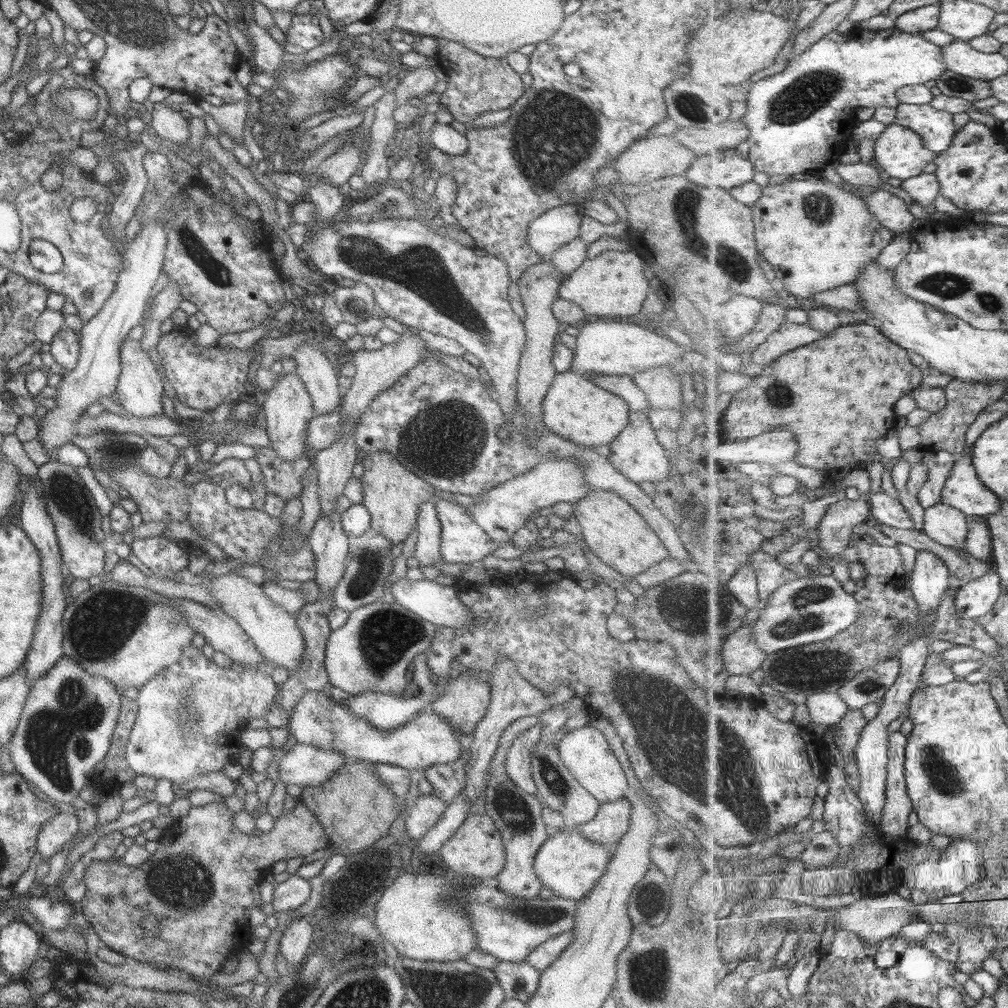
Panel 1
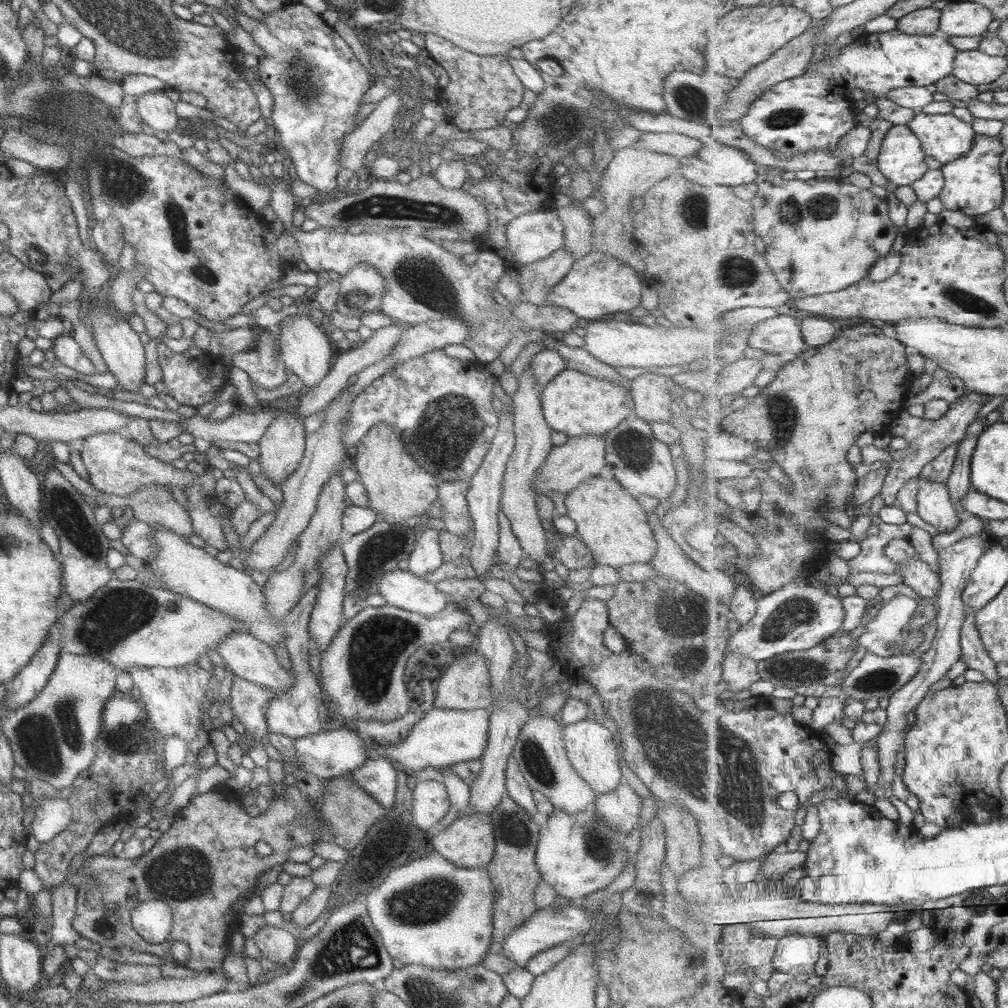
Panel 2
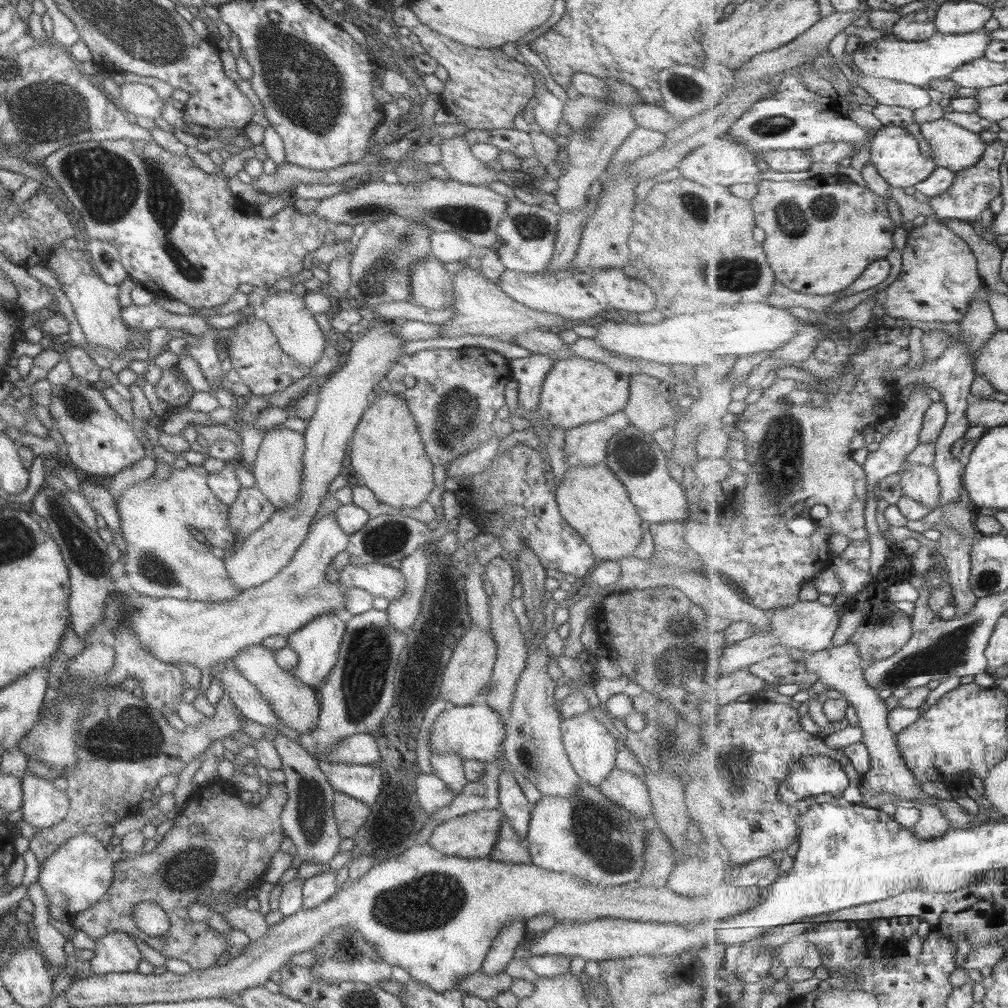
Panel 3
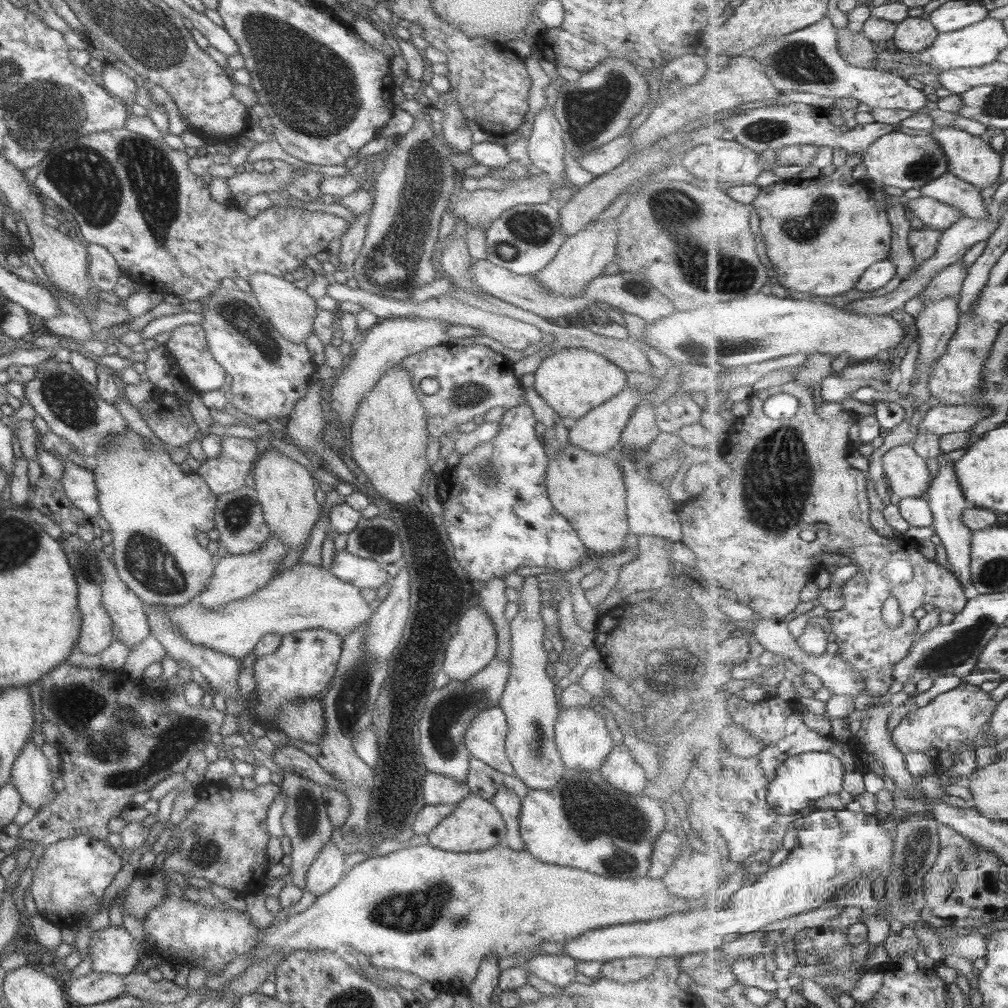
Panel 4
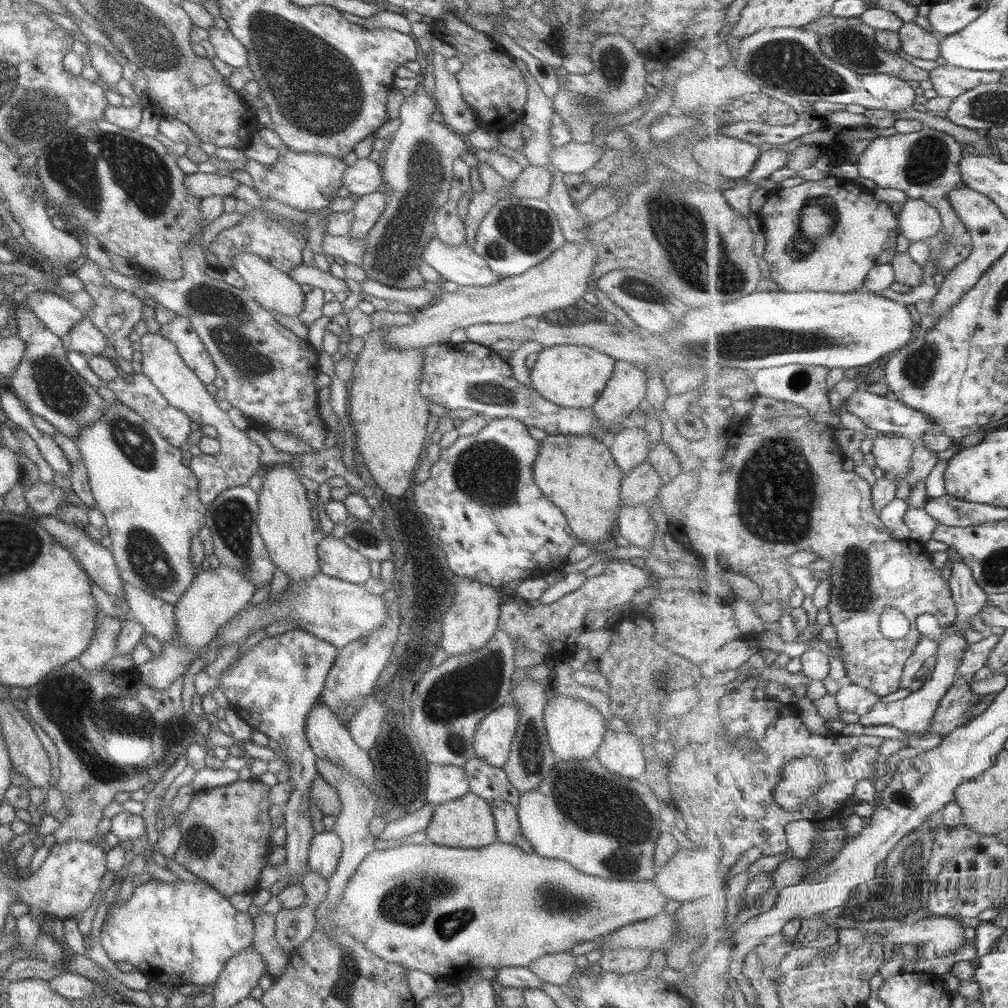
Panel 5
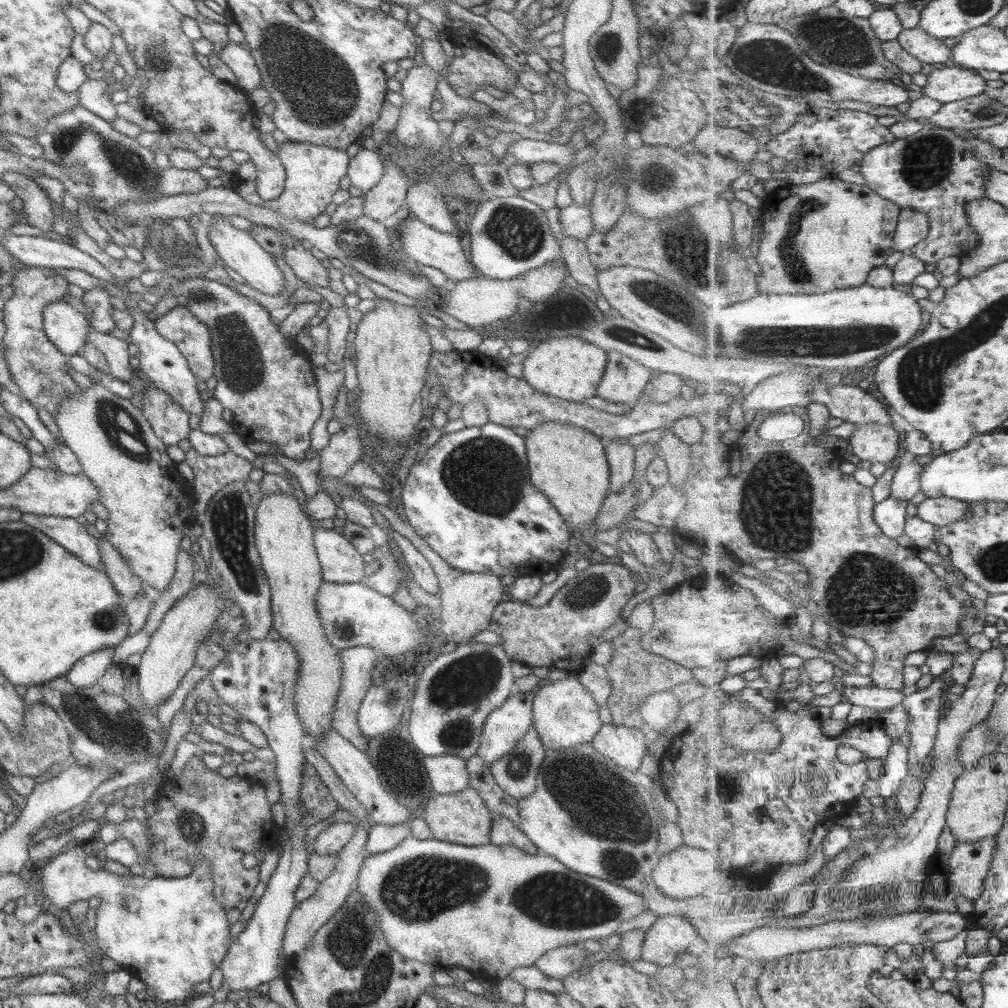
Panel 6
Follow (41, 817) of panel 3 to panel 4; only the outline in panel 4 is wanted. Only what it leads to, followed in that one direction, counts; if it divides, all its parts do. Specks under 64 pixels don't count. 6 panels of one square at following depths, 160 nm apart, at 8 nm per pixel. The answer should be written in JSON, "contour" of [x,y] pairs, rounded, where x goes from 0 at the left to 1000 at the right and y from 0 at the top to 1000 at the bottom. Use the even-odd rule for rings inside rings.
{"contour":[[[29,732],[23,745],[15,751],[10,765],[9,777],[15,782],[23,798],[36,808],[55,791],[56,785],[52,782],[54,772],[47,757],[41,744]]]}

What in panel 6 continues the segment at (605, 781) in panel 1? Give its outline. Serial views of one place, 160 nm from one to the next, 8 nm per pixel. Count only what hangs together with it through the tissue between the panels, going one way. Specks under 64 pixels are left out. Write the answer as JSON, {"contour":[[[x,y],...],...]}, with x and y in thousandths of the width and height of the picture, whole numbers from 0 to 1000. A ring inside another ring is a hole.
{"contour":[[[561,672],[540,676],[529,686],[528,722],[541,746],[582,739],[597,719],[592,704],[593,698],[590,698],[588,691],[574,679],[573,674]]]}

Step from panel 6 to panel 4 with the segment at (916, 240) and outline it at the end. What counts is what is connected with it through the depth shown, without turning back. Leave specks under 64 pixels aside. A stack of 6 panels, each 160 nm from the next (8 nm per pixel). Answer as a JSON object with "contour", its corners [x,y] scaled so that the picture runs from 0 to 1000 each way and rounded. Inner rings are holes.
{"contour":[[[920,194],[903,198],[899,204],[910,213],[918,225],[935,229],[943,226],[956,215],[956,210],[952,206]]]}

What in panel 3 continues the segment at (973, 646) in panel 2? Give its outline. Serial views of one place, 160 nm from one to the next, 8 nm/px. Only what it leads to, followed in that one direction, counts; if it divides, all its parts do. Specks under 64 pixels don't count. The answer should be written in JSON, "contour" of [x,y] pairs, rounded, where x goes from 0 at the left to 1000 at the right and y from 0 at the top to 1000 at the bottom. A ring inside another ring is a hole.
{"contour":[[[956,486],[952,490],[950,497],[936,501],[934,504],[926,505],[918,514],[914,516],[903,516],[899,520],[899,523],[904,527],[915,529],[918,526],[928,526],[935,531],[932,535],[933,544],[931,546],[938,556],[940,562],[940,577],[944,580],[944,588],[946,589],[946,601],[948,604],[946,613],[953,613],[959,611],[970,600],[972,594],[964,584],[962,580],[962,573],[964,570],[964,548],[967,542],[967,536],[971,531],[967,528],[965,522],[965,506],[963,501],[965,500],[962,490]]]}

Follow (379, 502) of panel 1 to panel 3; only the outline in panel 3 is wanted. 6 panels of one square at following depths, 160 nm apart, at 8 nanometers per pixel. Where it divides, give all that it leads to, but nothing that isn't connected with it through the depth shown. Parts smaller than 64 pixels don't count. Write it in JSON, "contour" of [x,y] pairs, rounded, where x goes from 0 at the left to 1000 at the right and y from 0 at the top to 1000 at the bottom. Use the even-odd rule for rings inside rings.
{"contour":[[[370,389],[352,423],[346,440],[346,458],[352,473],[371,493],[391,506],[416,502],[431,483],[429,460],[424,456],[406,406],[391,389]]]}

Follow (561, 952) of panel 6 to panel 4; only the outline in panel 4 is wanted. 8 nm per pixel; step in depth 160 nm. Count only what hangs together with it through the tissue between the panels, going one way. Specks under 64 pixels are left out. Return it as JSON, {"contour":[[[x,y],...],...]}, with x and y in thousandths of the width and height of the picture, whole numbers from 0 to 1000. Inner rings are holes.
{"contour":[[[557,946],[527,948],[519,957],[526,964],[549,978],[559,980],[574,970],[570,963],[571,953]]]}

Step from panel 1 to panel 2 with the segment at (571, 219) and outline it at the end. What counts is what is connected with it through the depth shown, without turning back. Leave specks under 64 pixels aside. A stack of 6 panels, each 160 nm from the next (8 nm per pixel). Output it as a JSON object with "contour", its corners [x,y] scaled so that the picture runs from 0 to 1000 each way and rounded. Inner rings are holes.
{"contour":[[[540,206],[535,209],[527,209],[512,214],[501,227],[502,241],[504,242],[498,256],[505,258],[509,266],[516,267],[521,262],[535,260],[541,257],[545,252],[553,249],[560,244],[559,223],[555,218],[551,207]]]}

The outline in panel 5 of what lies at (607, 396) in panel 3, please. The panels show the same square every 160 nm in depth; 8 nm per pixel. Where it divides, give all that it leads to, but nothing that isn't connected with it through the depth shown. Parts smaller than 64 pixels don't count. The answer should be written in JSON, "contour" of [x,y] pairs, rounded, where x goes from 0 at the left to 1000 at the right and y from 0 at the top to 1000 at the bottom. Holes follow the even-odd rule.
{"contour":[[[574,342],[540,344],[525,368],[528,387],[539,397],[558,405],[584,406],[608,369],[609,356],[600,350]]]}

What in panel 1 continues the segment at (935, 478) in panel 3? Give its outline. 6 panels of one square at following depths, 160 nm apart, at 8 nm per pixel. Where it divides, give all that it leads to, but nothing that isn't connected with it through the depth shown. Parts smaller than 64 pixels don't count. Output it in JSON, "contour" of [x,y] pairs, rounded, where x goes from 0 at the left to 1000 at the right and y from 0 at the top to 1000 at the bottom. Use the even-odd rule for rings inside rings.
{"contour":[[[933,498],[919,505],[916,525],[916,528],[930,539],[953,550],[957,549],[961,523],[960,512],[956,508]]]}

